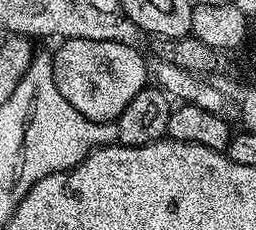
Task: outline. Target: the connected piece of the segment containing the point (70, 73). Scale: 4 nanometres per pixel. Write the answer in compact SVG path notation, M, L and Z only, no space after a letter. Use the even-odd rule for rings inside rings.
M67 38L58 51L53 51L52 72L60 96L88 120L113 122L128 108L132 96L148 84L148 62L142 59L138 46L112 40L76 40Z

